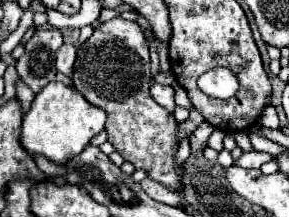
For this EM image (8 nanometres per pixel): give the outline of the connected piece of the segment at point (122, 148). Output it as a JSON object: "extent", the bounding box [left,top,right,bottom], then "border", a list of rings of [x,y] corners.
{"extent":[73,18,183,190],"border":[[[113,18],[91,34],[77,50],[77,60],[73,68],[73,86],[87,98],[93,106],[107,112],[107,140],[135,168],[147,172],[149,178],[161,182],[169,190],[179,190],[183,186],[183,166],[177,166],[175,156],[179,150],[177,142],[177,120],[149,94],[151,84],[151,60],[149,42],[137,22],[127,22],[123,18]]]}

